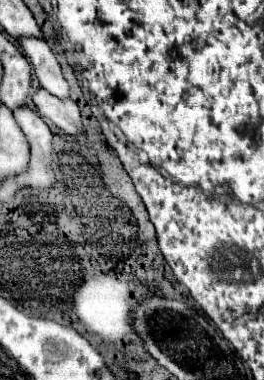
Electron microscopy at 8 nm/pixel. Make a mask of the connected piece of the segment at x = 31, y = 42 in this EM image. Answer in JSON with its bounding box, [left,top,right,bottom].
[19,38,69,98]

